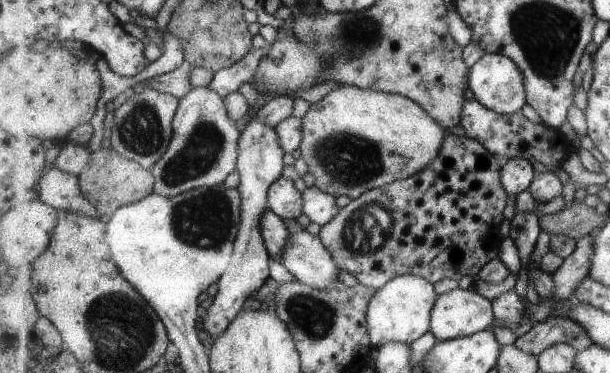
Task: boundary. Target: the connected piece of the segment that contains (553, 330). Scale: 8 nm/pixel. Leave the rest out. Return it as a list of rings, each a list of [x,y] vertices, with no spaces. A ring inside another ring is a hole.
[[[550,314],[545,321],[536,323],[527,333],[519,336],[515,345],[520,350],[540,356],[541,352],[558,343],[583,351],[592,346],[593,340],[578,321]]]

